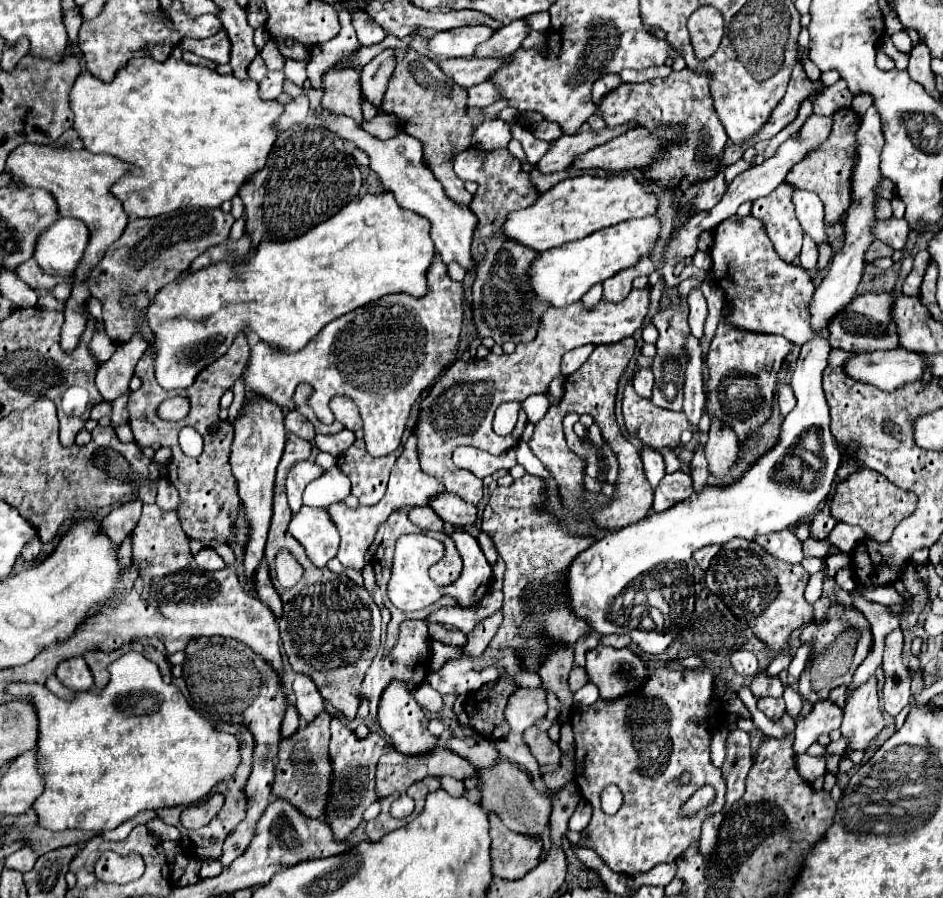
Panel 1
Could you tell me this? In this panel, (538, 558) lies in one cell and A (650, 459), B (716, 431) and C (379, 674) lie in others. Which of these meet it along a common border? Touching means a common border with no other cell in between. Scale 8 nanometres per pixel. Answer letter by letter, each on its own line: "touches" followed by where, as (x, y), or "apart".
A: apart
B: apart
C: touches (429, 655)

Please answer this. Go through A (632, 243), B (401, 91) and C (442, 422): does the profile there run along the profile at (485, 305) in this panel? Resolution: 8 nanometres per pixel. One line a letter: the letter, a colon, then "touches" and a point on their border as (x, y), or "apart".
A: touches (530, 287)
B: touches (453, 168)
C: touches (536, 329)

